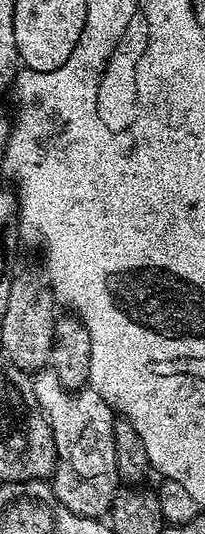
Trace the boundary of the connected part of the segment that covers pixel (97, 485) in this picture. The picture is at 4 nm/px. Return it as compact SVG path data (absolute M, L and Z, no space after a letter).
M50 369L34 372L35 396L39 407L46 415L53 441L55 442L55 470L51 475L51 484L55 496L67 509L79 516L102 518L111 508L112 498L119 489L119 470L113 453L113 425L117 415L111 406L90 385L79 389L68 389Z

